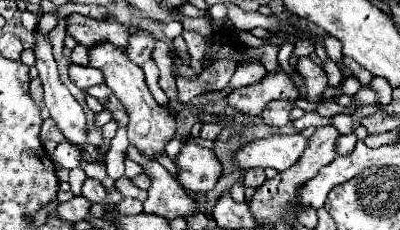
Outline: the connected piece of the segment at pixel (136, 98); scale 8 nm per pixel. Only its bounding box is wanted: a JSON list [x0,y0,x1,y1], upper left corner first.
[89,43,175,159]

